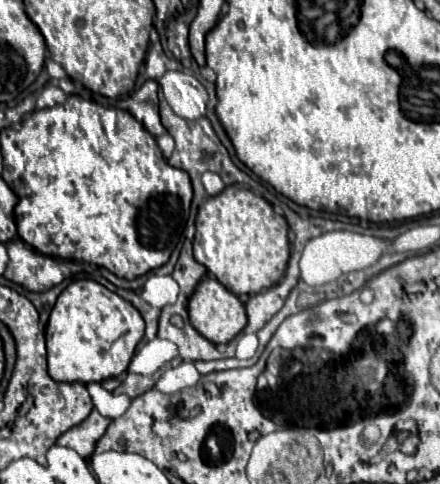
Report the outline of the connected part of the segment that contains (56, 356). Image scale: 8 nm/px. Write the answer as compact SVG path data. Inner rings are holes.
M94 280L72 282L56 300L48 326L48 374L56 382L104 382L128 370L138 342L144 336L144 318L116 292Z

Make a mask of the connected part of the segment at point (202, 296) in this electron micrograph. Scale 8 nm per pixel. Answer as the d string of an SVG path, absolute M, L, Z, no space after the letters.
M204 276L202 282L196 286L196 290L188 302L188 312L190 312L192 326L206 340L210 340L214 344L228 344L248 324L244 304L230 290L226 290L222 284L218 284L218 280L214 280L214 276Z

